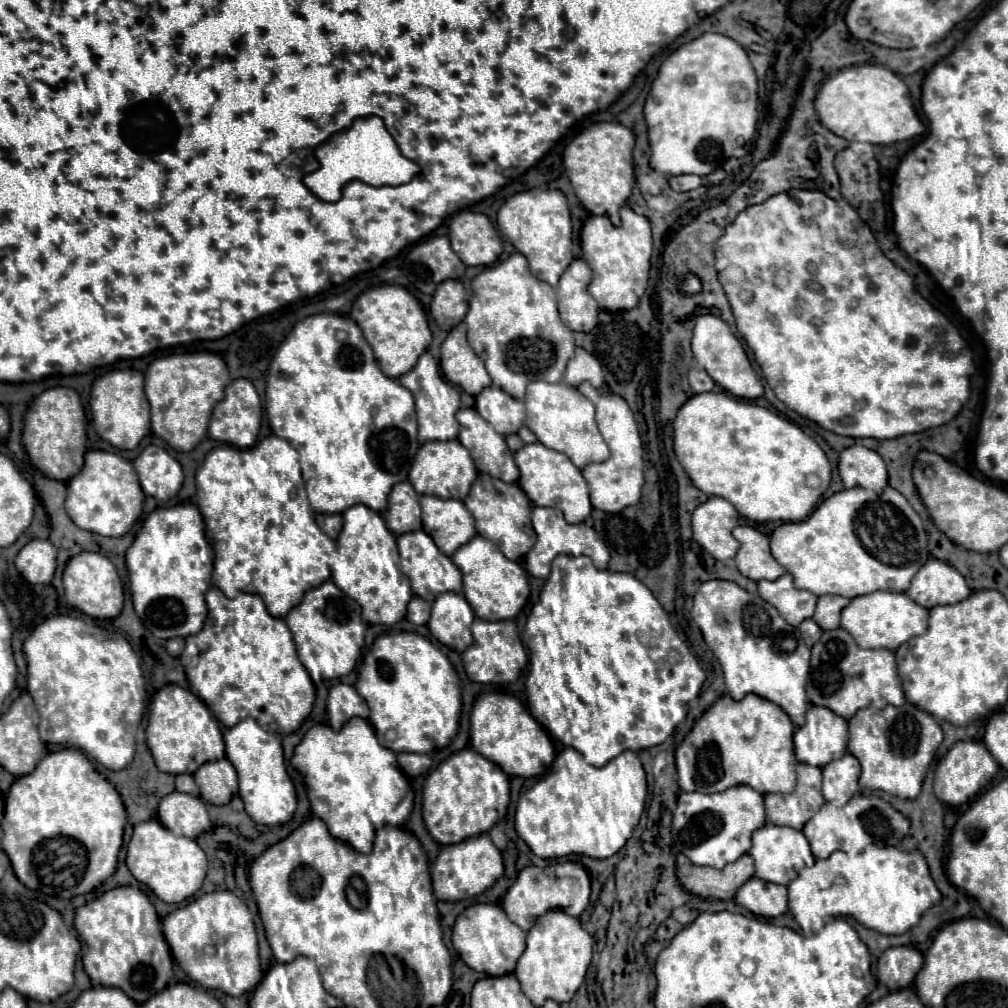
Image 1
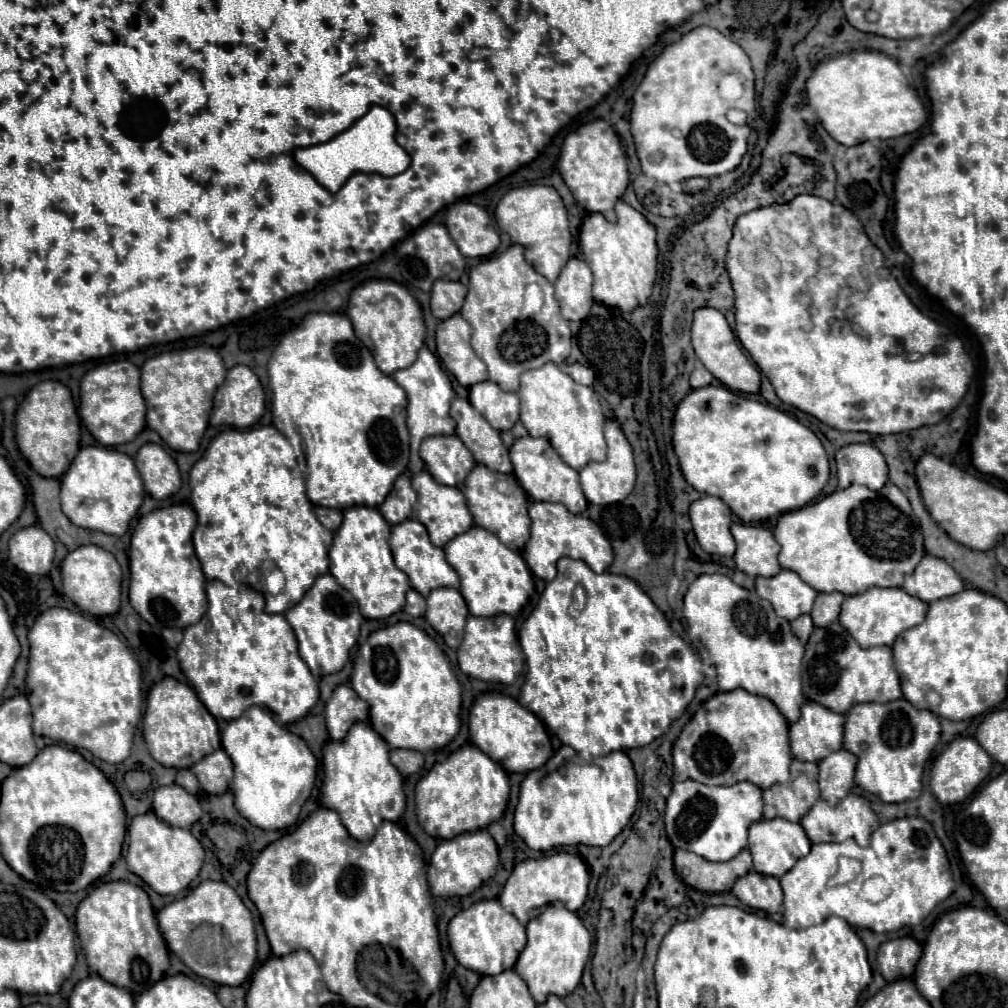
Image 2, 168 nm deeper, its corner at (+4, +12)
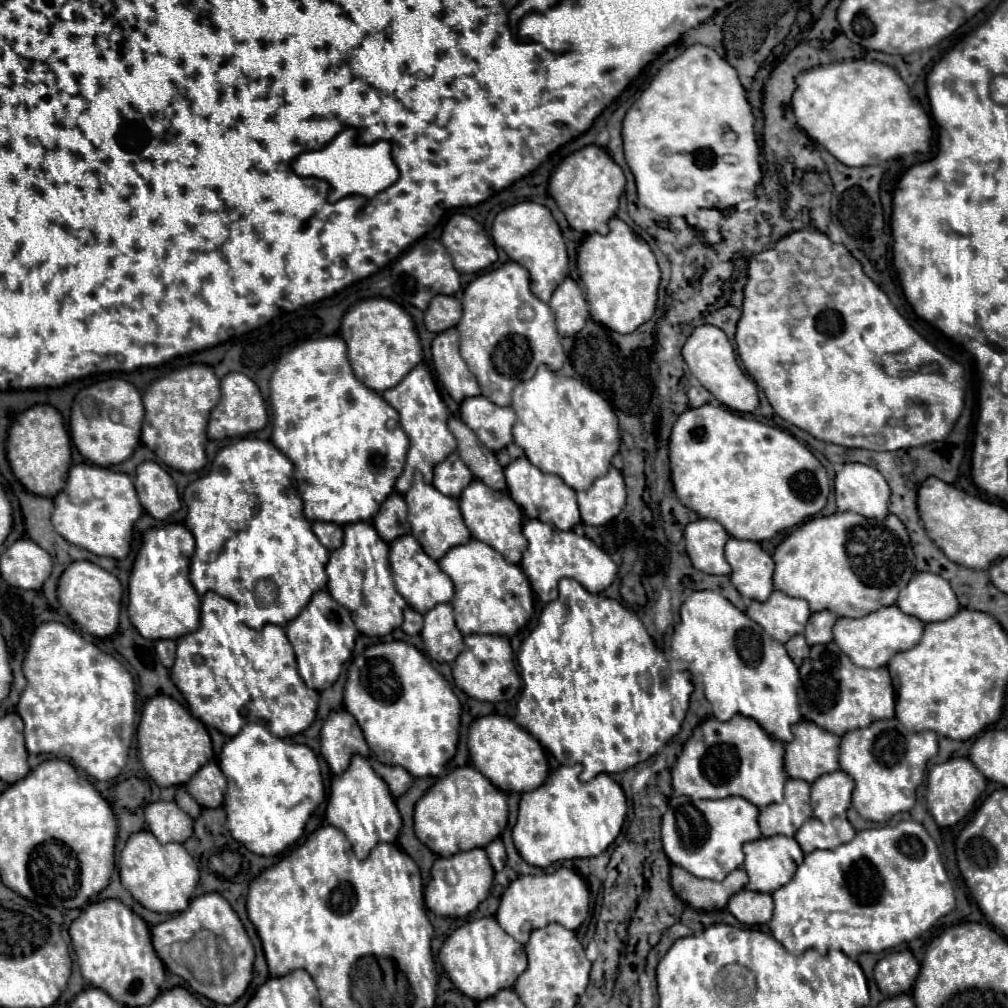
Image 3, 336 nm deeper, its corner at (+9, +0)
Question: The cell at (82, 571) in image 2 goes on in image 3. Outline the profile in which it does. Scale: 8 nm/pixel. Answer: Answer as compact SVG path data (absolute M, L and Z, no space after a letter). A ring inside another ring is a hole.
M74 561L66 567L58 581L58 601L62 609L74 619L74 623L94 635L94 637L110 637L118 629L118 615L120 615L120 599L122 599L122 585L120 581L92 561Z

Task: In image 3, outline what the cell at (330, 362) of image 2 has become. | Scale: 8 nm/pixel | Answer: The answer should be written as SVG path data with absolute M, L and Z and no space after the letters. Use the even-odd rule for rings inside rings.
M340 335L330 337L307 338L298 343L278 357L275 363L274 373L270 377L270 409L274 413L274 427L272 427L272 443L292 461L294 465L294 481L296 489L304 501L304 515L308 521L330 521L336 525L346 525L354 521L372 521L374 513L378 513L382 501L394 491L396 479L400 477L404 463L406 463L406 449L408 449L408 437L402 433L402 427L398 425L398 413L392 405L386 405L384 397L380 393L374 393L372 389L366 389L350 369L350 361L346 357L346 343Z

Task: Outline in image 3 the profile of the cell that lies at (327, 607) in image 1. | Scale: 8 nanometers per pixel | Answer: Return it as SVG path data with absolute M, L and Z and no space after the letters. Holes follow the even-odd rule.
M318 591L314 593L314 597L310 599L310 603L306 605L306 609L302 609L302 613L290 621L286 627L286 637L294 647L296 653L296 661L298 661L298 673L304 679L304 683L310 689L316 691L324 691L330 689L332 683L338 679L346 659L352 653L354 641L356 641L356 627L352 623L350 611L342 605L338 605L328 591Z

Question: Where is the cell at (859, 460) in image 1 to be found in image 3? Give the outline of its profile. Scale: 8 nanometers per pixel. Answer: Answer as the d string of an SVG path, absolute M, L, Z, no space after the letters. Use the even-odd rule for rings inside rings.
M844 463L834 477L838 511L854 511L864 517L888 515L890 487L882 473L870 465Z

